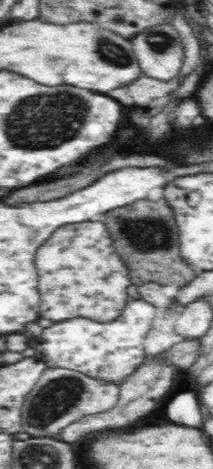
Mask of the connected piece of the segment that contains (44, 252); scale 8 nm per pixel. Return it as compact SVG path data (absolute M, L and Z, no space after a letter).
M101 220L85 222L61 226L47 239L47 244L39 248L37 270L41 314L45 318L59 322L87 314L87 318L108 321L120 313L128 300L127 288L132 282L128 268L117 258L109 238Z

